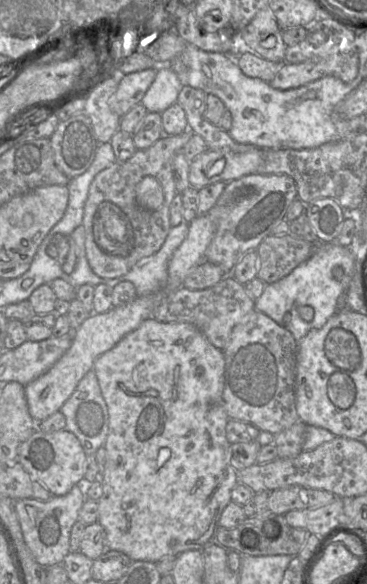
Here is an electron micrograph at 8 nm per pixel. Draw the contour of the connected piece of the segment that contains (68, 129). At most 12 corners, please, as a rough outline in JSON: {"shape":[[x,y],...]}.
{"shape":[[84,113],[59,121],[49,139],[70,179],[90,167],[99,145]]}

